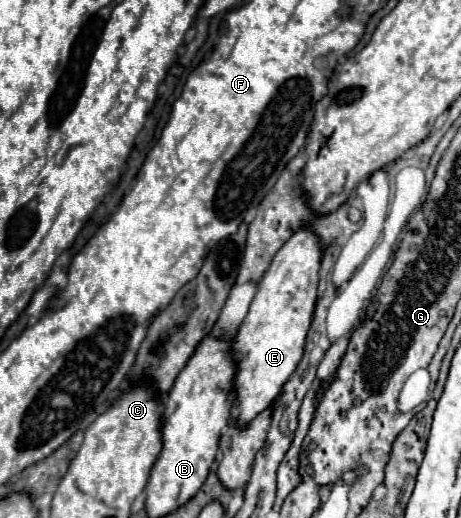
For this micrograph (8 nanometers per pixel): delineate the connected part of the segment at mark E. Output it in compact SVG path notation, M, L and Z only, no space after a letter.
M300 228L278 250L270 268L262 276L258 294L254 296L248 316L240 324L234 338L234 360L238 364L234 386L240 408L238 420L242 426L276 400L282 384L292 376L298 362L302 360L306 334L312 324L318 296L320 262L320 238L312 230Z

